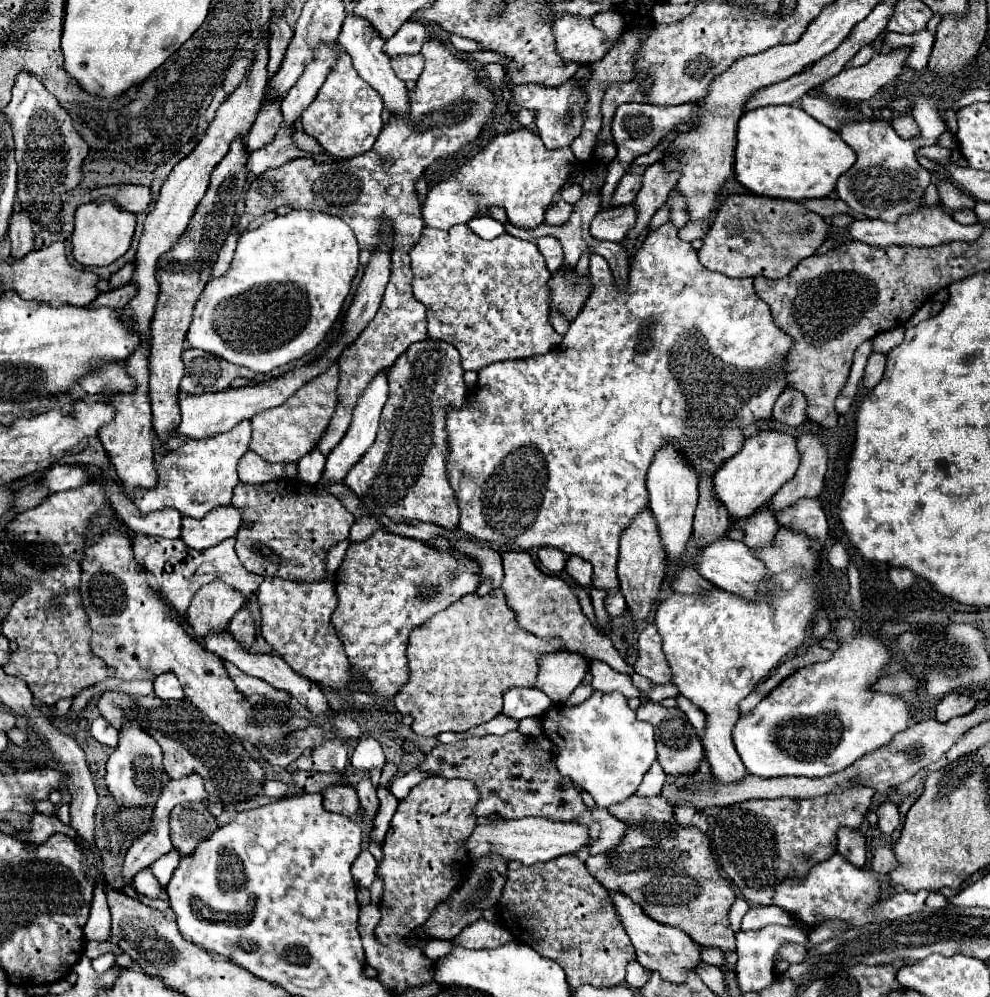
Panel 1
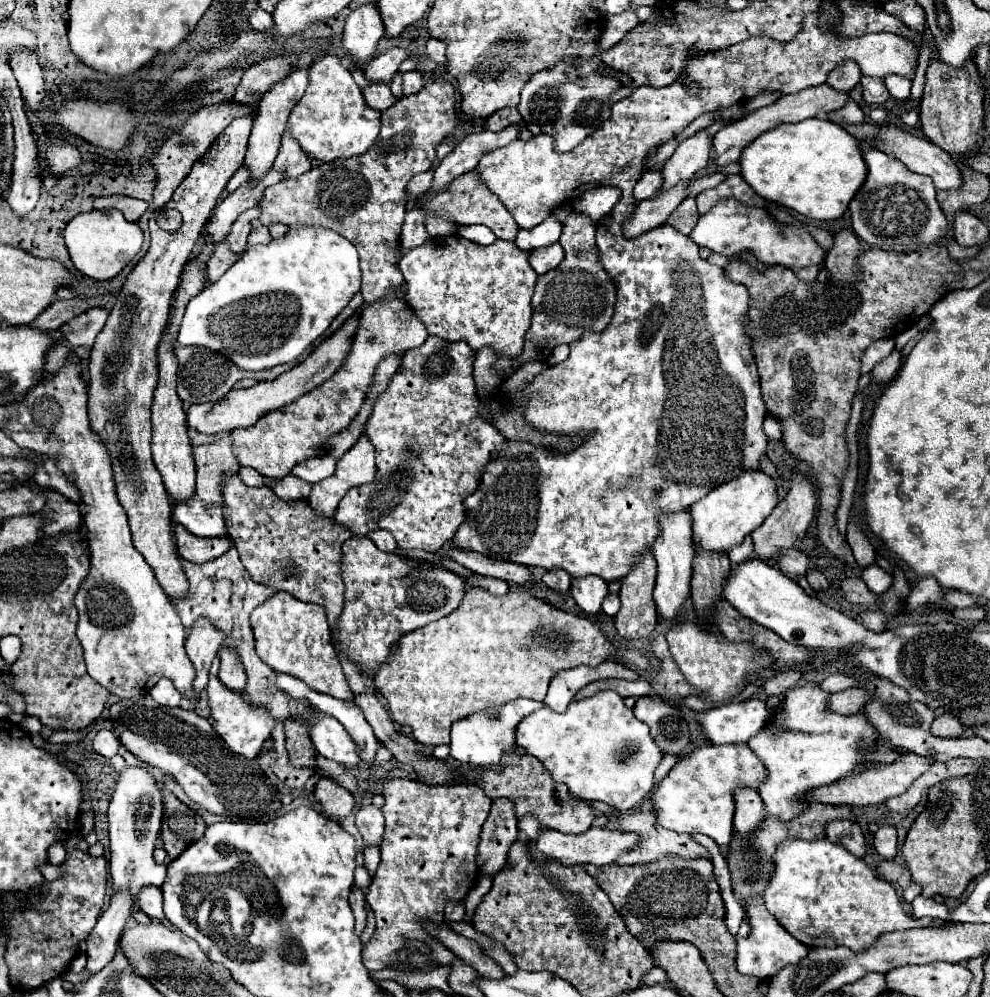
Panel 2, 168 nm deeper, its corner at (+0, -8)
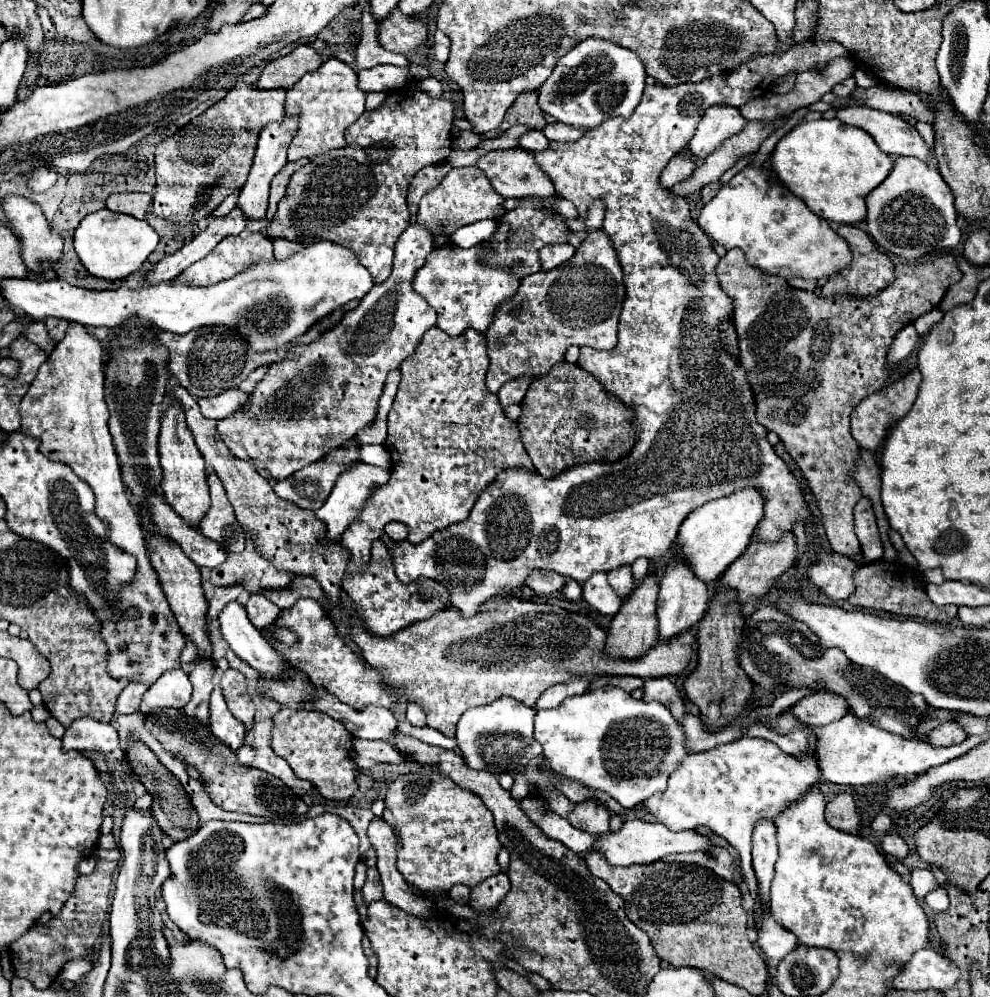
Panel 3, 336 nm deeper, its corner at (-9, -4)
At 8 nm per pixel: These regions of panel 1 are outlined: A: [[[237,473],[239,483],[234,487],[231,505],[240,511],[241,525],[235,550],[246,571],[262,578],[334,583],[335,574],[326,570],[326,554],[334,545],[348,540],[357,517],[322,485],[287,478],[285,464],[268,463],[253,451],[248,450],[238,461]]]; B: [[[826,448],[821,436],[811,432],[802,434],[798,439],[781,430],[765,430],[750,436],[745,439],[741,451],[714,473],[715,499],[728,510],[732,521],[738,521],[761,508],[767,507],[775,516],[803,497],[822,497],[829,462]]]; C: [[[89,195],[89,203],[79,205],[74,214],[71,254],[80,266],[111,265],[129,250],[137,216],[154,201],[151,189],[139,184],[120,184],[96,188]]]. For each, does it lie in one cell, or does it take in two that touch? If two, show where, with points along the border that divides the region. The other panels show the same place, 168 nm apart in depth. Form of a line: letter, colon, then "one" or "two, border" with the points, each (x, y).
A: two, border (285, 477), (257, 483), (239, 482)
B: two, border (797, 439), (795, 441), (798, 453), (797, 469), (769, 499), (766, 506)
C: two, border (90, 200), (99, 200), (101, 198), (113, 200), (127, 212), (131, 212), (136, 216)

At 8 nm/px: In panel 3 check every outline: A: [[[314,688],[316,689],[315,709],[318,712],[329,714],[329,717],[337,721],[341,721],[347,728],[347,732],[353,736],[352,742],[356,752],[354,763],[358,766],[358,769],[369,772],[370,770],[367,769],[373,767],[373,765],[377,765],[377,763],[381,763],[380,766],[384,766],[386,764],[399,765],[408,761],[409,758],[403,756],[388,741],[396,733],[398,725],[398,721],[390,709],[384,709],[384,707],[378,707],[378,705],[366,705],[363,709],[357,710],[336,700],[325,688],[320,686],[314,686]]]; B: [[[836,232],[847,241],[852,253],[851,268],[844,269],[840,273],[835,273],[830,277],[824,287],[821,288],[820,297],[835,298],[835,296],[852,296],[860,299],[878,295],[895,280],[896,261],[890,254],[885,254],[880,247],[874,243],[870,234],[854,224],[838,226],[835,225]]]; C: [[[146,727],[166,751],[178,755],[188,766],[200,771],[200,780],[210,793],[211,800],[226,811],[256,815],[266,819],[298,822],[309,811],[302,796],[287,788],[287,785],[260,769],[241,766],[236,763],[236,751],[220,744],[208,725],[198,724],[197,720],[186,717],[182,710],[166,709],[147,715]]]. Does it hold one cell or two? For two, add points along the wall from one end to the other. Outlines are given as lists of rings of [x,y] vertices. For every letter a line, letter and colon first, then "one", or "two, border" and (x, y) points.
A: two, border (354, 738), (371, 739), (387, 740)
B: one
C: one

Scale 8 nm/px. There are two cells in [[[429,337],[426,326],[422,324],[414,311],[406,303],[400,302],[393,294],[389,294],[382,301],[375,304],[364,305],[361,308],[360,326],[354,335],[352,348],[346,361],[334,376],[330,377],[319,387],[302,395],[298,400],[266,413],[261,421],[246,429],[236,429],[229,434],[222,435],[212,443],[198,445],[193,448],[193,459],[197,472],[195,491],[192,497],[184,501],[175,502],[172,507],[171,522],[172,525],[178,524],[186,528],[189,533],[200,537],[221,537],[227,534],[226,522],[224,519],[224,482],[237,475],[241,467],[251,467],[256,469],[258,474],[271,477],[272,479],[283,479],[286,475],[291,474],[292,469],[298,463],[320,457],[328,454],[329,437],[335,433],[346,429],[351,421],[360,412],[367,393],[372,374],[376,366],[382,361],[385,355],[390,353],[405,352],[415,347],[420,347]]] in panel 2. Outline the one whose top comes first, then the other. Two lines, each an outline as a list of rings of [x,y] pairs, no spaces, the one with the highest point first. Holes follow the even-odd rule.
[[[393,294],[387,295],[382,301],[375,304],[364,305],[361,308],[360,326],[358,326],[356,335],[354,335],[351,351],[348,353],[342,367],[334,373],[334,376],[319,387],[315,387],[312,391],[302,395],[290,405],[266,413],[265,417],[261,421],[257,421],[257,424],[252,425],[252,427],[236,429],[236,431],[229,433],[232,438],[234,453],[241,467],[251,467],[262,476],[280,480],[291,474],[292,469],[298,463],[312,457],[328,454],[329,437],[342,431],[342,428],[346,429],[360,412],[372,374],[374,374],[376,366],[382,361],[383,357],[390,353],[405,352],[420,347],[427,337],[429,335],[426,326],[415,317],[412,308],[407,306],[406,303],[400,302]]]
[[[229,434],[222,435],[212,443],[198,445],[193,448],[193,459],[197,472],[195,491],[192,497],[184,501],[175,502],[172,507],[172,525],[178,524],[186,528],[189,533],[200,537],[221,537],[227,534],[224,519],[224,482],[237,475],[241,469],[232,438]]]

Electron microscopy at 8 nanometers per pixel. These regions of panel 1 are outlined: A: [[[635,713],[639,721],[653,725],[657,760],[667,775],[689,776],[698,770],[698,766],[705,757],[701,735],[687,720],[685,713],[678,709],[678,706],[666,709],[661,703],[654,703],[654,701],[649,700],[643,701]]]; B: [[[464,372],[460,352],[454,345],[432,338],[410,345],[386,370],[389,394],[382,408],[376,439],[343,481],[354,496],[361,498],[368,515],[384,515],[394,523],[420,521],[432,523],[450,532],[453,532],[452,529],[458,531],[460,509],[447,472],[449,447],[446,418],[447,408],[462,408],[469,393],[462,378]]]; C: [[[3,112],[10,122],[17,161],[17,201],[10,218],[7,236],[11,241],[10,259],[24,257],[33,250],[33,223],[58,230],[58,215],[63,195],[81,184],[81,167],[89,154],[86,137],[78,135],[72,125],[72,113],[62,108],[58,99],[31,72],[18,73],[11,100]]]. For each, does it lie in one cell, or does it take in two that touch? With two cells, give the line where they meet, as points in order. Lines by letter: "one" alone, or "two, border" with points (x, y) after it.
A: one
B: one
C: two, border (17, 200), (19, 206), (34, 222)

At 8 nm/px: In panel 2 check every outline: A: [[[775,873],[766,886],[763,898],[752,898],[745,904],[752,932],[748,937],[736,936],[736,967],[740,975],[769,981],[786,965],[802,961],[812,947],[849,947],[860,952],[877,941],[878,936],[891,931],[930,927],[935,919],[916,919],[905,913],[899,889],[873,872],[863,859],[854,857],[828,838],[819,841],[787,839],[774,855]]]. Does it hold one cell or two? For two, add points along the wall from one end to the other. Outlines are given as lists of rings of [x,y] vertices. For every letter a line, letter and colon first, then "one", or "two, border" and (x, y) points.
A: two, border (763, 898), (765, 907), (775, 919), (791, 935), (809, 948)

